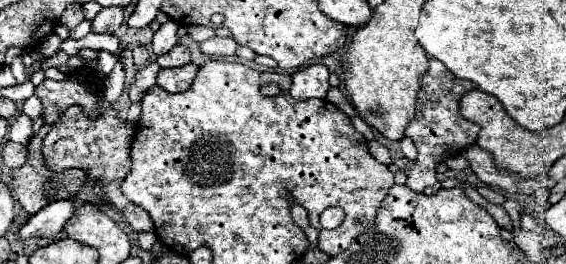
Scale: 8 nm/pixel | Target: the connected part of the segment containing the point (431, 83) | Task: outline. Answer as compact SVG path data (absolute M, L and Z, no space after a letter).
M428 57L428 71L422 77L422 87L418 91L416 117L410 123L410 127L406 129L406 137L410 137L414 141L414 145L418 147L418 159L414 161L414 165L408 173L408 181L406 181L406 185L412 191L422 193L428 185L434 185L436 183L436 171L434 171L436 163L446 161L448 157L462 155L468 145L476 143L480 127L476 123L464 119L460 115L460 107L458 107L462 95L472 89L478 89L478 87L474 87L474 83L470 83L466 79L454 77L442 61Z

